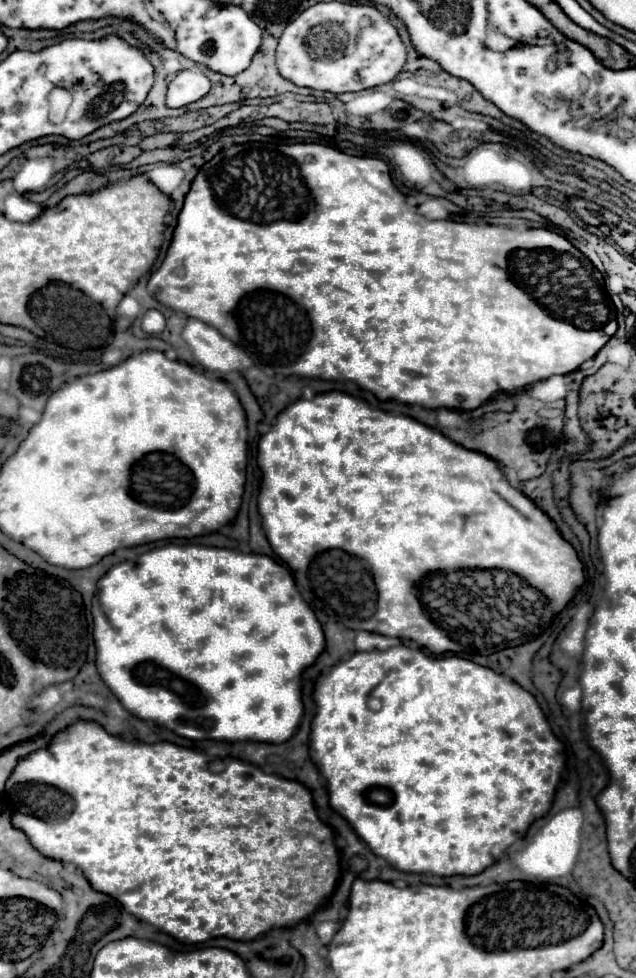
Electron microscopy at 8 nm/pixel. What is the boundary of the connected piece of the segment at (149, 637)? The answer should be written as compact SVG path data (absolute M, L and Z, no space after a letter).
M167 544L155 548L137 558L137 562L121 562L113 566L105 578L97 582L97 592L92 600L93 638L97 646L97 672L103 682L107 676L109 690L119 698L119 702L137 718L153 720L161 726L167 726L175 734L189 740L223 740L223 742L287 742L299 728L303 718L303 700L301 700L301 674L305 668L313 666L325 650L325 634L317 622L313 610L305 604L295 588L295 580L287 566L275 562L263 554L243 554L229 548L211 548L199 544Z

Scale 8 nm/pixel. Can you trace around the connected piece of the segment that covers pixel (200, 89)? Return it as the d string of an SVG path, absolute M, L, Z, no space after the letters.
M183 70L179 72L167 90L167 106L183 108L197 100L201 100L209 92L209 78L199 70Z

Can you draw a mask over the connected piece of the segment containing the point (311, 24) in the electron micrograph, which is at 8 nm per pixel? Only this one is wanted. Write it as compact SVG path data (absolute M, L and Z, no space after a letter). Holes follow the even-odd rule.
M319 2L307 8L285 28L277 46L277 70L283 78L291 80L297 86L333 94L361 92L387 84L401 72L405 58L405 44L401 42L397 30L377 8L367 4ZM313 40L347 40L345 54L343 44L325 44L321 50L331 52L333 60L315 60Z

